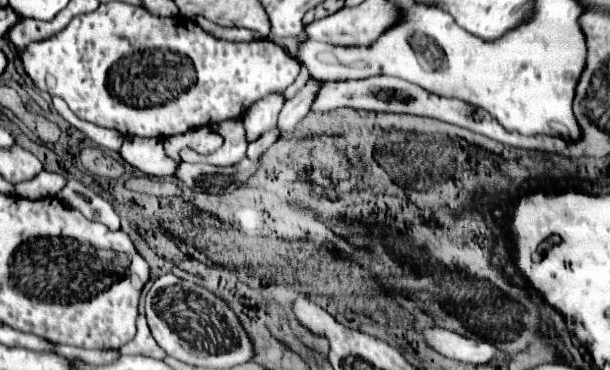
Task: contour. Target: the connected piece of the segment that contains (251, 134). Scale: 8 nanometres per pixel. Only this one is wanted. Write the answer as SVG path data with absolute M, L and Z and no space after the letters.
M284 93L266 95L266 97L260 99L258 103L254 103L254 105L250 107L250 111L246 111L244 127L246 127L246 137L248 137L248 141L258 139L264 131L268 131L268 129L272 129L272 127L276 125L284 101L286 101Z

